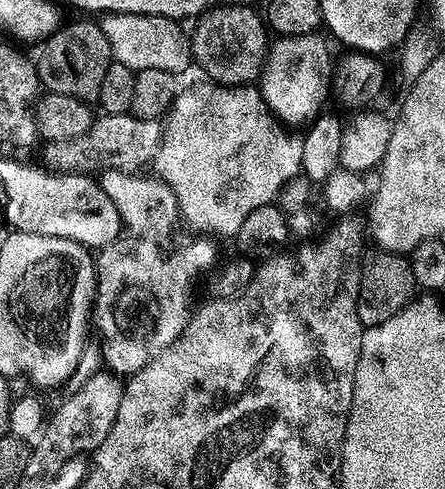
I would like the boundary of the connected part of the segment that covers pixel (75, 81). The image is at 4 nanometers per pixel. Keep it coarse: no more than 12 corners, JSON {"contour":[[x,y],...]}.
{"contour":[[60,25],[34,50],[44,91],[98,103],[109,41]]}

